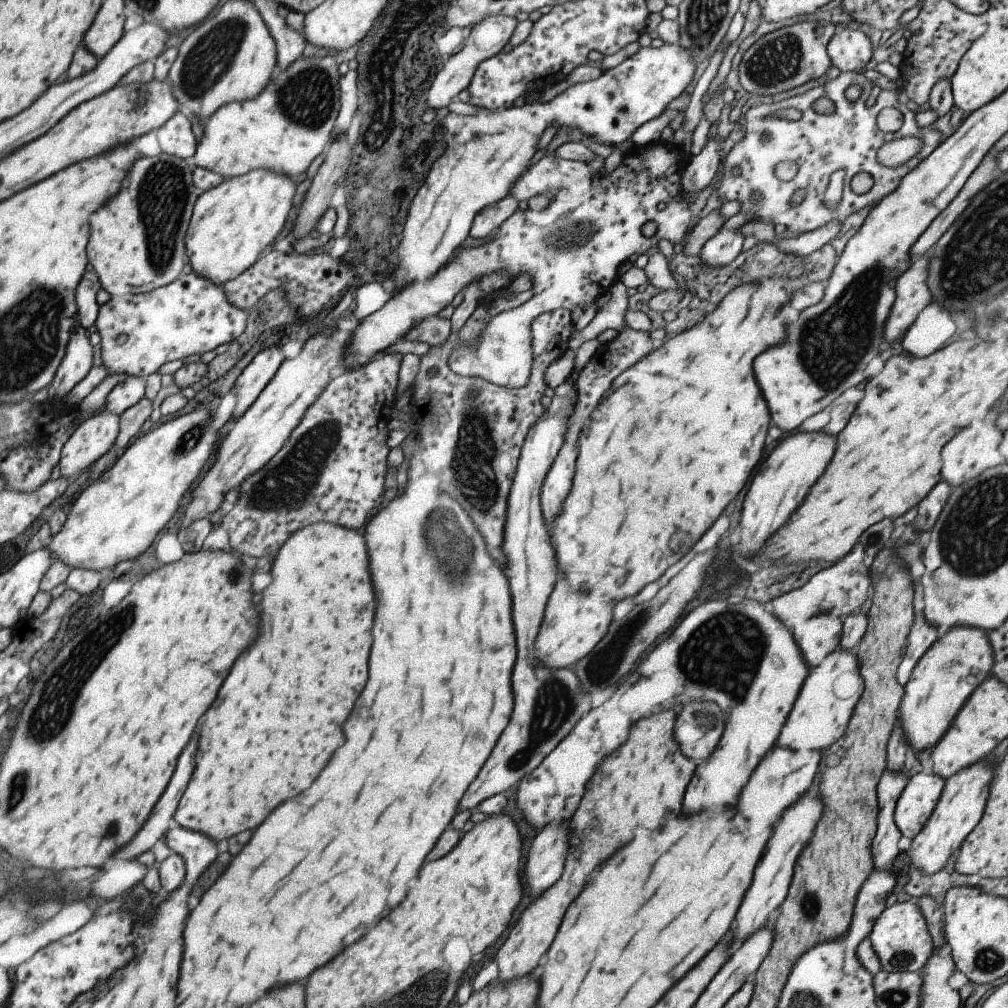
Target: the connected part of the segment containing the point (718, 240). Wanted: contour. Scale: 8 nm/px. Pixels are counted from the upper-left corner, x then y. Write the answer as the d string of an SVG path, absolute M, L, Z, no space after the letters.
M738 229L718 230L702 247L698 255L708 267L722 267L731 262L741 250L743 235Z

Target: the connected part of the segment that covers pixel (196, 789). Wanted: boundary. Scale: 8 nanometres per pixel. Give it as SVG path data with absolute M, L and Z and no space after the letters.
M315 523L297 529L289 535L289 538L276 552L271 566L271 584L261 594L261 626L259 626L259 638L251 648L247 648L233 664L231 672L223 680L217 700L211 704L211 708L201 716L199 720L199 738L197 738L197 752L195 752L195 768L187 782L187 788L181 795L172 816L172 824L184 829L195 831L211 838L214 842L227 840L233 834L239 834L243 830L253 830L263 822L263 816L267 816L277 804L285 802L287 798L297 796L305 788L311 786L311 782L317 778L329 756L343 744L341 724L349 716L355 698L365 686L367 680L367 654L371 646L371 622L373 622L373 606L375 598L369 584L369 572L367 572L367 552L363 538L356 531L338 527L329 523Z

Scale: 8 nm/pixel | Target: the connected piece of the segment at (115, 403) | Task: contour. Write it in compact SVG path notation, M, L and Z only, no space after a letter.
M127 377L116 384L106 395L103 409L119 416L144 397L144 379Z

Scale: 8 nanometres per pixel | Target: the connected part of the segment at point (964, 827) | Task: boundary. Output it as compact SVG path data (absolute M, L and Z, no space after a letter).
M989 756L962 768L944 779L943 788L923 828L911 839L907 850L912 864L925 874L935 874L945 866L946 860L960 847L964 838L979 822L987 800L988 788L997 763L989 765Z

